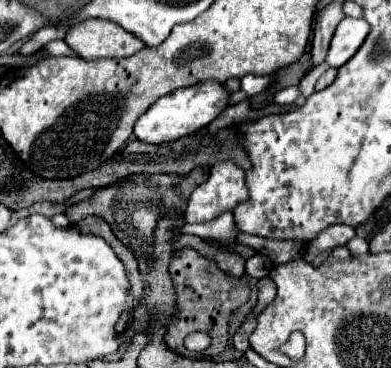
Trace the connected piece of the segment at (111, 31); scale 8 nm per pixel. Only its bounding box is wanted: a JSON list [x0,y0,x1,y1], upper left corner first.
[65,19,143,59]

